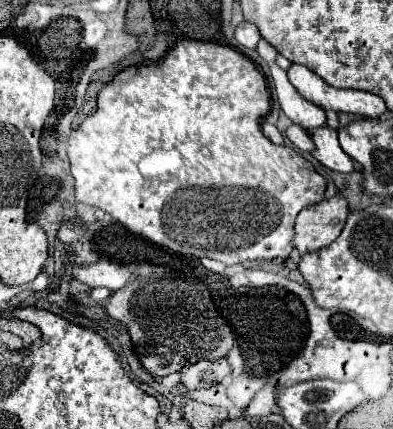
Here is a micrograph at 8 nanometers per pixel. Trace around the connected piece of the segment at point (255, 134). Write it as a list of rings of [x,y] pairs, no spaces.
[[[180,40],[160,64],[133,66],[116,74],[114,80],[100,90],[98,110],[72,132],[68,158],[76,180],[76,198],[102,208],[134,234],[184,256],[192,256],[192,246],[186,242],[180,246],[180,242],[164,230],[164,202],[172,202],[172,194],[180,194],[180,190],[218,190],[230,200],[226,206],[228,226],[214,226],[214,236],[208,236],[208,258],[226,266],[288,258],[294,230],[294,248],[298,248],[300,254],[320,250],[342,232],[348,202],[340,194],[324,200],[326,180],[316,168],[298,150],[286,144],[274,144],[262,134],[260,120],[268,110],[270,92],[266,78],[252,60],[216,42]]]

